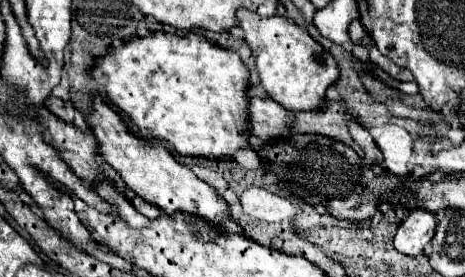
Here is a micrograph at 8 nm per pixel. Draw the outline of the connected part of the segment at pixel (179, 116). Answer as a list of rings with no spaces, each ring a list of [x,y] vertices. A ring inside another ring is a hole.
[[[154,31],[146,37],[134,37],[134,39],[126,39],[124,45],[114,47],[108,55],[104,55],[88,73],[104,91],[106,97],[110,99],[110,103],[114,107],[118,107],[136,127],[142,139],[160,139],[170,143],[180,155],[194,155],[194,157],[208,157],[208,159],[230,159],[234,151],[248,147],[246,139],[242,137],[242,133],[246,131],[246,89],[248,89],[248,69],[242,63],[242,59],[228,49],[222,49],[220,45],[210,43],[208,39],[196,35],[196,33],[188,33],[188,35],[176,35],[176,33],[164,33],[164,31]]]

